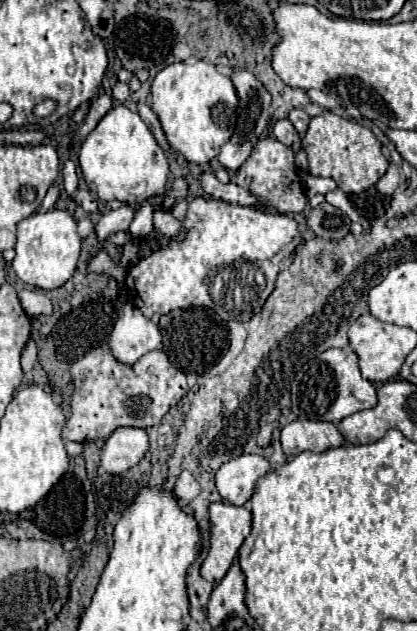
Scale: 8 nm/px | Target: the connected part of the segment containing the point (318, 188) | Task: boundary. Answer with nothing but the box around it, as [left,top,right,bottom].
[306,176,336,194]

